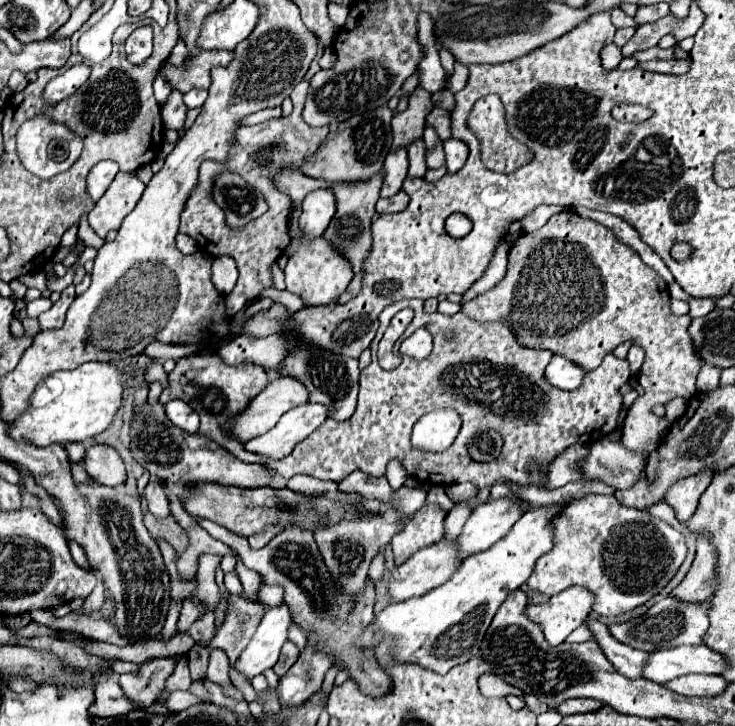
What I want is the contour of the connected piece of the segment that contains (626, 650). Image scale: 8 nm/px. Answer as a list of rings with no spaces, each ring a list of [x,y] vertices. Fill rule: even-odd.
[[[588,616],[586,626],[594,634],[594,640],[598,642],[600,650],[604,650],[604,656],[612,662],[612,666],[616,666],[616,670],[620,670],[620,674],[624,674],[626,678],[640,678],[642,664],[648,656],[646,652],[632,650],[630,646],[620,644],[616,638],[612,638],[606,624],[602,624],[600,620],[594,620]]]

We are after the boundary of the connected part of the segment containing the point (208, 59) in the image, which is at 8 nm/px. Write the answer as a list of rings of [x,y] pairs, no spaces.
[[[216,50],[216,52],[198,52],[190,60],[180,66],[172,66],[164,62],[160,66],[160,74],[166,78],[172,90],[180,90],[182,94],[192,88],[208,88],[210,86],[210,68],[212,66],[228,66],[234,58],[234,52]]]

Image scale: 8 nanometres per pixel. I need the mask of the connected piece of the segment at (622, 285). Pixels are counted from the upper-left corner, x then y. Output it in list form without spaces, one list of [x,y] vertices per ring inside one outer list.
[[[574,210],[558,212],[540,230],[522,234],[508,250],[508,268],[504,278],[492,290],[466,302],[462,310],[480,322],[504,322],[518,336],[520,344],[532,336],[532,348],[552,350],[554,354],[576,362],[586,372],[600,366],[604,354],[610,354],[626,340],[640,346],[646,354],[642,370],[638,372],[638,384],[644,394],[630,406],[624,420],[622,442],[628,450],[654,452],[662,436],[670,430],[668,422],[652,414],[654,404],[664,404],[678,396],[692,398],[696,394],[696,376],[704,360],[696,354],[688,336],[690,318],[672,314],[666,282],[650,266],[646,266],[634,250],[620,244],[606,226],[590,218],[582,218]]]

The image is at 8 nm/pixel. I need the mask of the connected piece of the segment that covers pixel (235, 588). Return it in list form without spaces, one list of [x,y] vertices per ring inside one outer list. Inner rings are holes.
[[[236,570],[224,574],[224,584],[226,584],[226,588],[228,588],[234,596],[242,596],[242,584],[240,584],[240,578],[238,578]]]

